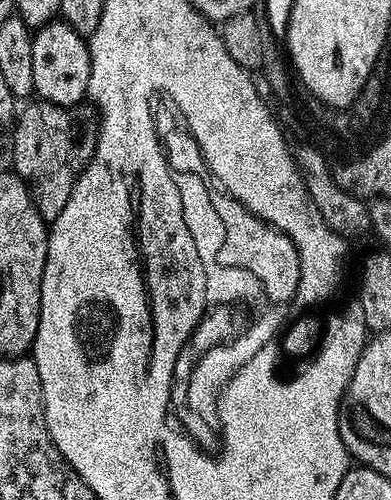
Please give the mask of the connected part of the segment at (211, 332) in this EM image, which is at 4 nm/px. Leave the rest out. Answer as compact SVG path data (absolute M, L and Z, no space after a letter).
M219 299L219 307L215 305L215 311L205 311L205 323L203 327L199 329L199 333L195 337L191 337L189 342L186 343L179 355L179 361L177 361L177 367L175 371L171 371L171 397L175 399L173 405L168 407L170 420L174 423L173 429L176 434L183 435L188 442L197 445L197 449L200 454L207 457L207 459L213 459L218 461L223 457L225 448L228 448L228 444L225 441L224 436L214 434L205 425L199 417L191 415L191 413L179 413L177 405L181 405L183 397L185 397L185 387L193 387L193 379L195 379L195 373L197 369L201 367L201 363L205 361L207 355L215 353L215 351L225 351L225 349L235 349L239 345L239 341L243 341L247 337L247 330L245 327L237 327L237 317L231 311L235 310L237 303L230 301L229 299Z

